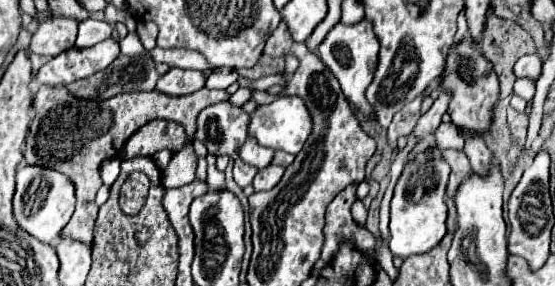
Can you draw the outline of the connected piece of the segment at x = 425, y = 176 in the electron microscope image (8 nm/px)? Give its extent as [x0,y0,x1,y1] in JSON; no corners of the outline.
[389,151,449,259]

